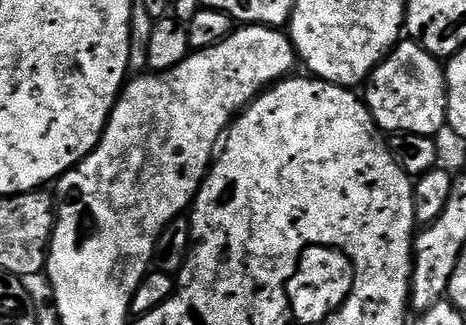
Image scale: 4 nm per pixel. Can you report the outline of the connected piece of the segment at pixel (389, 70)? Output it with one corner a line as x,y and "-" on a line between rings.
403,38
394,50
386,56
386,60
370,74
364,84
364,102
372,113
374,122
383,132
393,133
420,133
431,137
437,136
441,127
447,126
446,122
446,72
443,64
435,56
430,55
422,48
422,44
415,43
413,39

